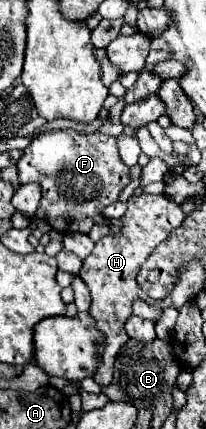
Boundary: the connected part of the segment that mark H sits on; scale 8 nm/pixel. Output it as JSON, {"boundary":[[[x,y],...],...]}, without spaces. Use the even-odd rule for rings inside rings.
{"boundary":[[[142,193],[138,197],[130,197],[126,205],[128,205],[126,215],[120,219],[120,223],[122,223],[120,225],[120,235],[100,239],[96,243],[94,251],[82,261],[82,269],[78,273],[80,279],[88,285],[90,293],[92,293],[90,313],[94,315],[96,325],[100,327],[100,331],[104,331],[104,335],[106,335],[106,349],[102,353],[104,363],[100,365],[100,371],[94,375],[94,381],[102,387],[112,383],[116,355],[118,355],[120,347],[128,341],[126,331],[124,331],[124,321],[132,315],[134,299],[140,297],[146,303],[150,301],[150,297],[144,295],[144,292],[136,283],[136,275],[138,275],[142,263],[154,251],[154,247],[158,243],[162,243],[174,227],[180,227],[182,219],[184,219],[184,211],[180,209],[180,205],[174,203],[166,195]]]}

